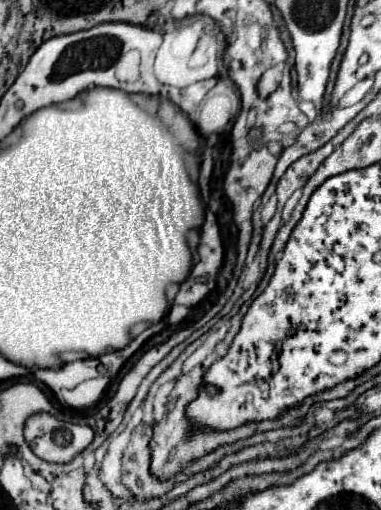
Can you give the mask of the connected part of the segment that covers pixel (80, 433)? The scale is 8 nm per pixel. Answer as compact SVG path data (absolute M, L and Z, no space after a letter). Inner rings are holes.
M38 412L26 420L24 438L38 458L64 464L92 442L94 430L90 426L58 420L48 412Z

